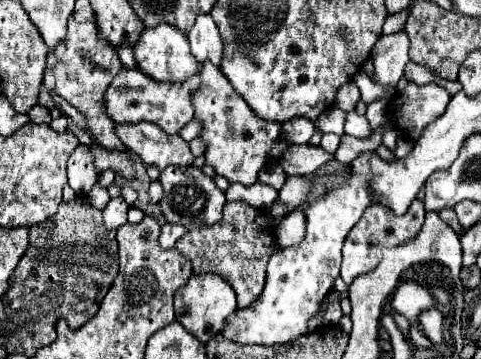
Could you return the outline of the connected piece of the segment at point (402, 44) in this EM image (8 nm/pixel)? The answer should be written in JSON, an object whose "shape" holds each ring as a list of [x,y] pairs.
{"shape":[[[398,31],[394,35],[382,35],[374,45],[374,81],[382,85],[396,85],[404,75],[404,65],[408,63],[408,35],[406,31]]]}

